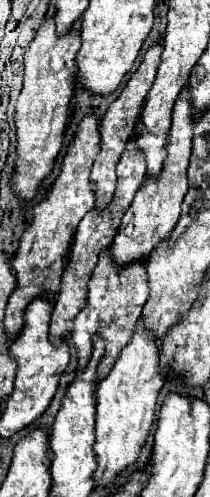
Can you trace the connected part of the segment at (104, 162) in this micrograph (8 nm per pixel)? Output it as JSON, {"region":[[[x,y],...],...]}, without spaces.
{"region":[[[155,44],[147,50],[143,62],[139,64],[139,70],[133,74],[133,78],[127,82],[127,86],[123,88],[123,92],[119,94],[119,98],[109,106],[105,118],[101,120],[101,126],[99,126],[99,132],[101,132],[101,150],[95,158],[95,164],[93,164],[93,170],[91,170],[91,182],[95,184],[95,208],[97,210],[105,210],[113,198],[113,192],[115,192],[115,184],[117,184],[117,176],[115,176],[115,166],[125,150],[125,144],[127,140],[131,138],[133,130],[135,130],[135,122],[139,120],[139,114],[141,114],[141,108],[143,108],[143,102],[145,102],[145,96],[149,92],[149,88],[153,86],[153,80],[155,80],[155,74],[157,74],[157,66],[159,66],[159,58],[161,58],[161,44]]]}

